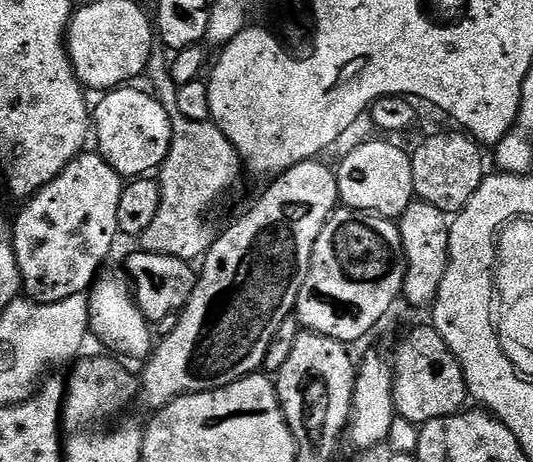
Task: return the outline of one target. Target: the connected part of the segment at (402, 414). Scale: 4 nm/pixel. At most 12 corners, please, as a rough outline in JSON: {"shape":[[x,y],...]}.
{"shape":[[432,325],[393,367],[393,409],[420,428],[462,413],[461,366]]}

